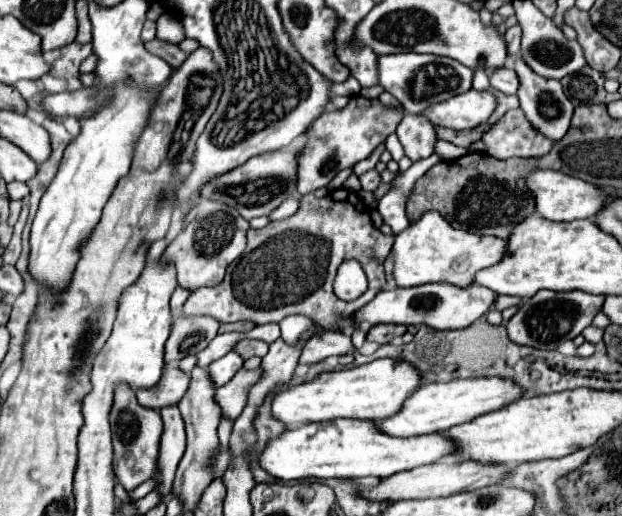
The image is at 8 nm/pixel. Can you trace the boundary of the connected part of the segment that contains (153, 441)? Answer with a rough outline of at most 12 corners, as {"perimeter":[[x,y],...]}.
{"perimeter":[[118,383],[110,411],[114,473],[134,491],[156,473],[158,411]]}

